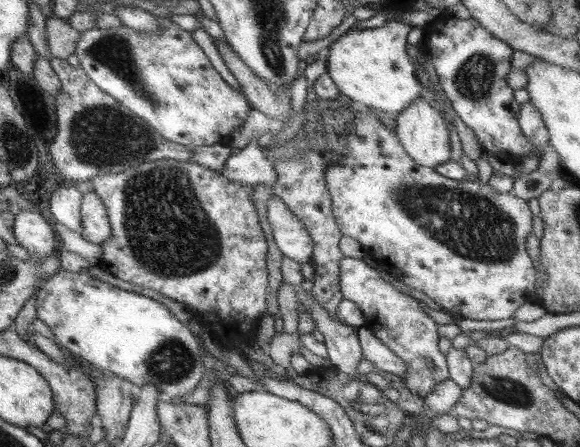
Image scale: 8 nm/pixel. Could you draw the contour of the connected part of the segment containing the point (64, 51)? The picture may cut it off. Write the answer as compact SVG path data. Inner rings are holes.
M48 17L46 19L46 45L50 55L66 59L72 56L82 32L70 27L67 19Z

